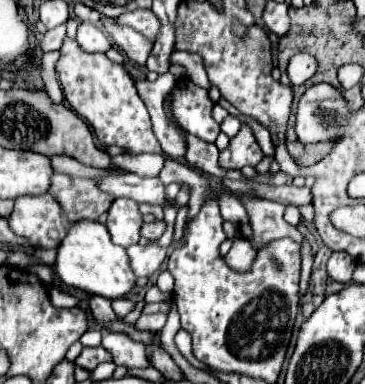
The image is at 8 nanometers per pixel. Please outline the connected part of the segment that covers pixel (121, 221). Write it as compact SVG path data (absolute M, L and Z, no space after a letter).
M115 199L108 211L106 227L112 235L112 241L120 247L130 247L140 241L140 227L143 219L139 205L132 199Z

